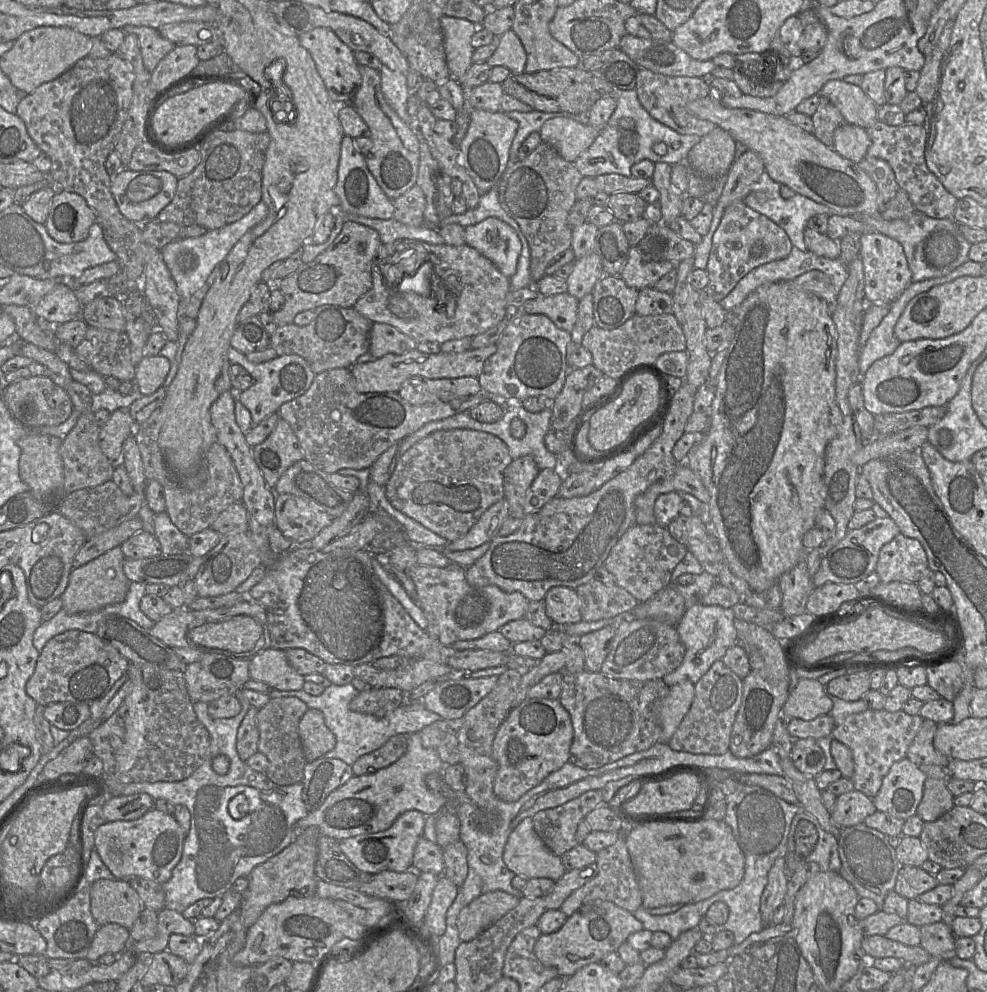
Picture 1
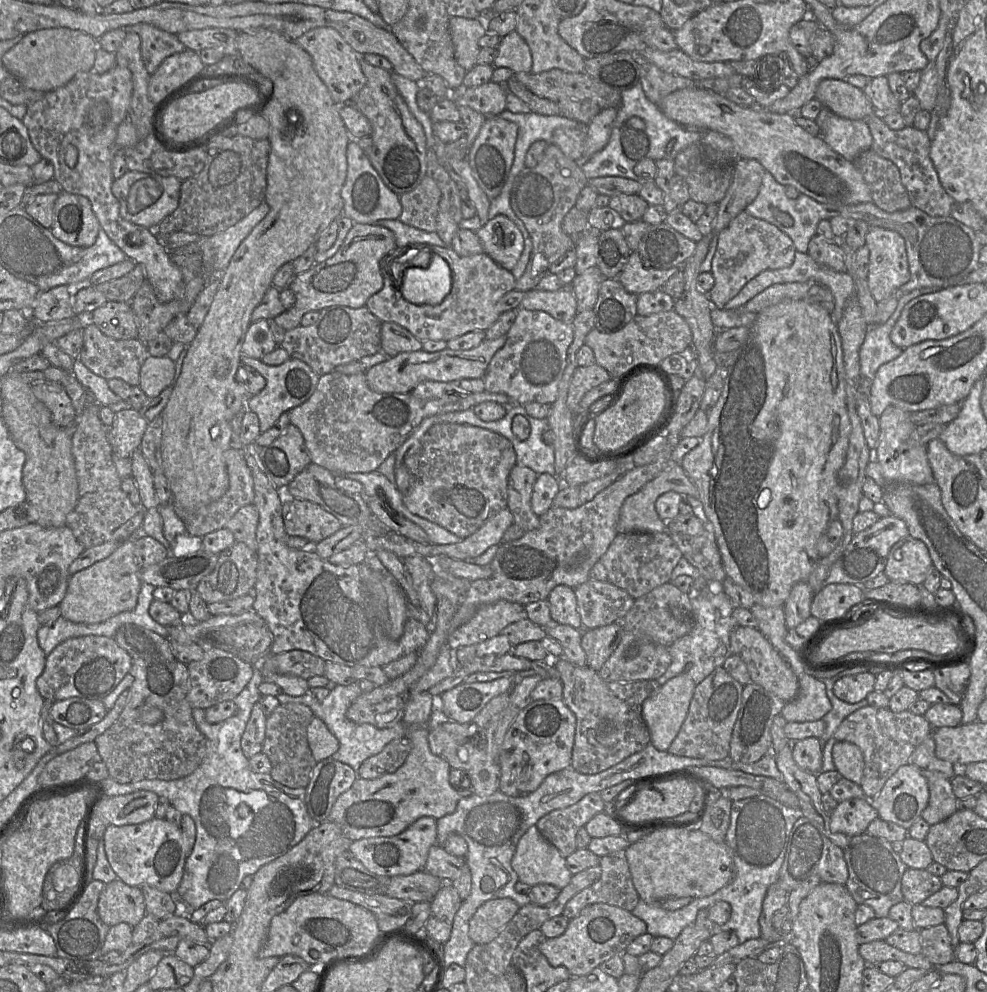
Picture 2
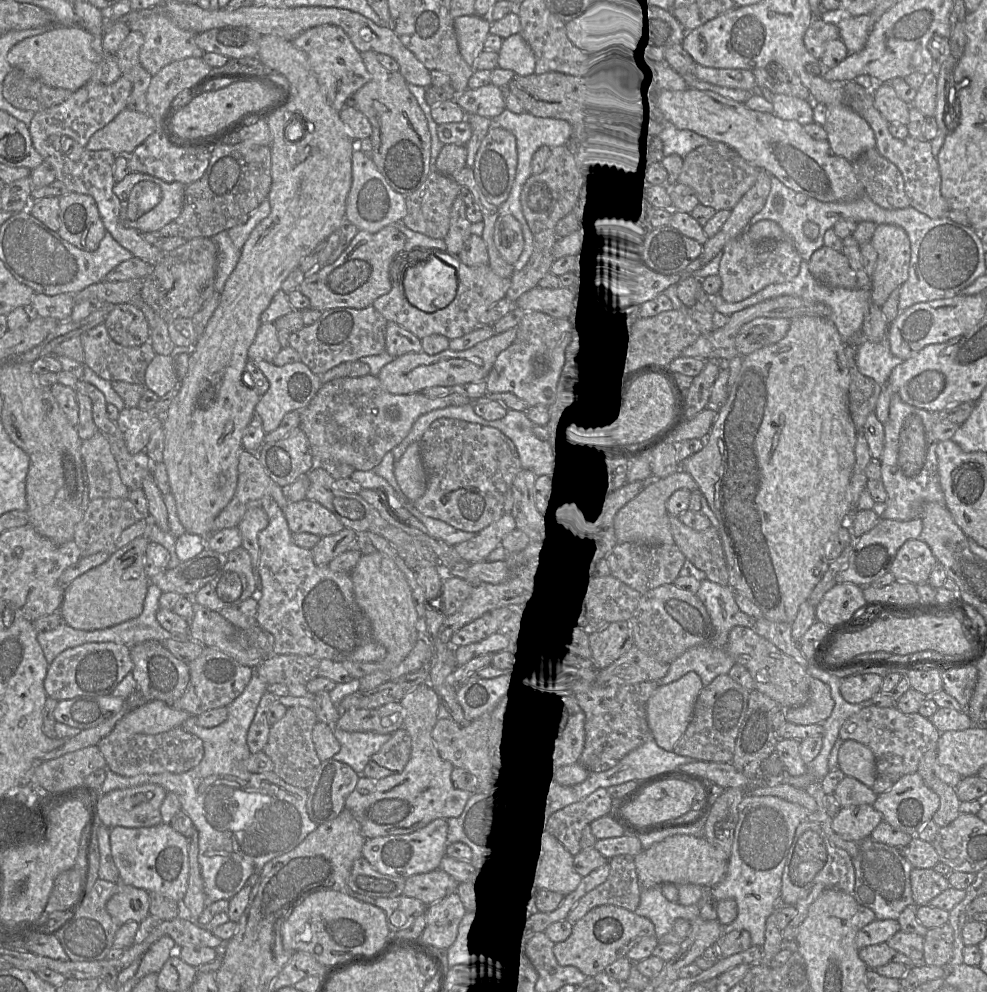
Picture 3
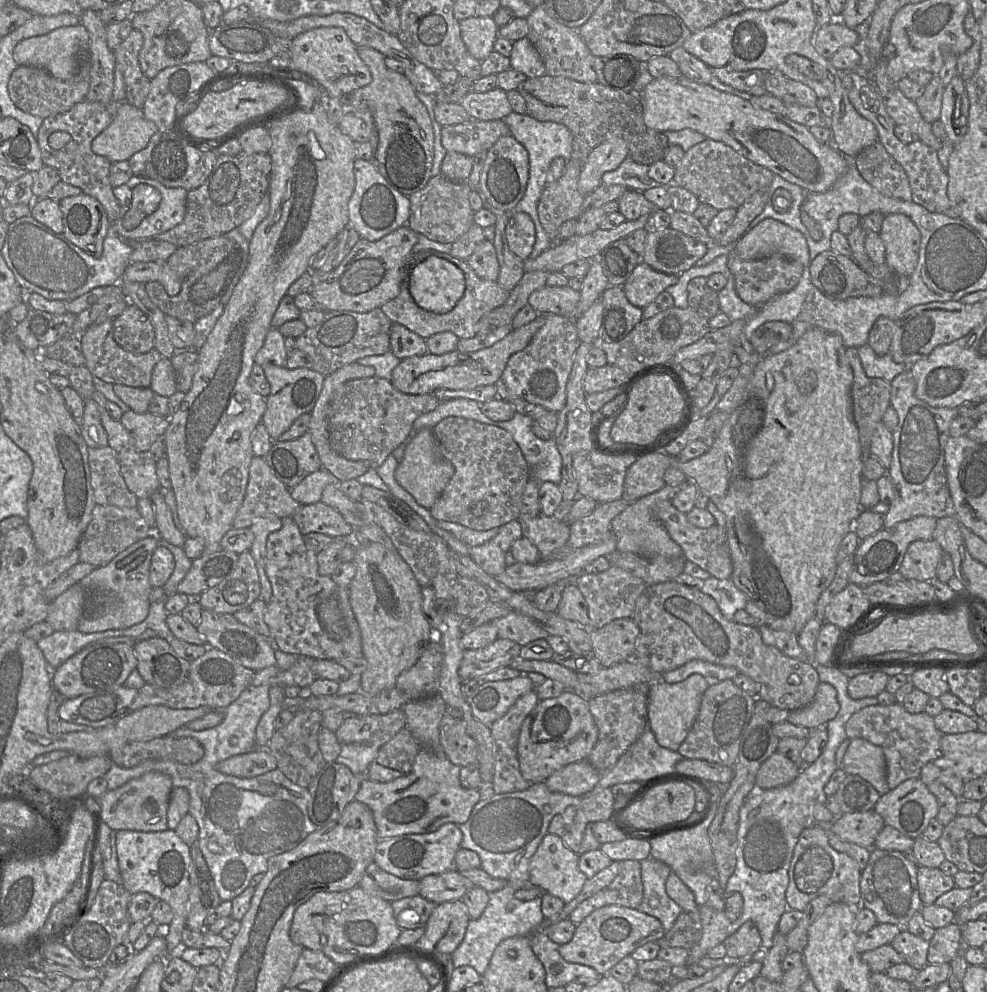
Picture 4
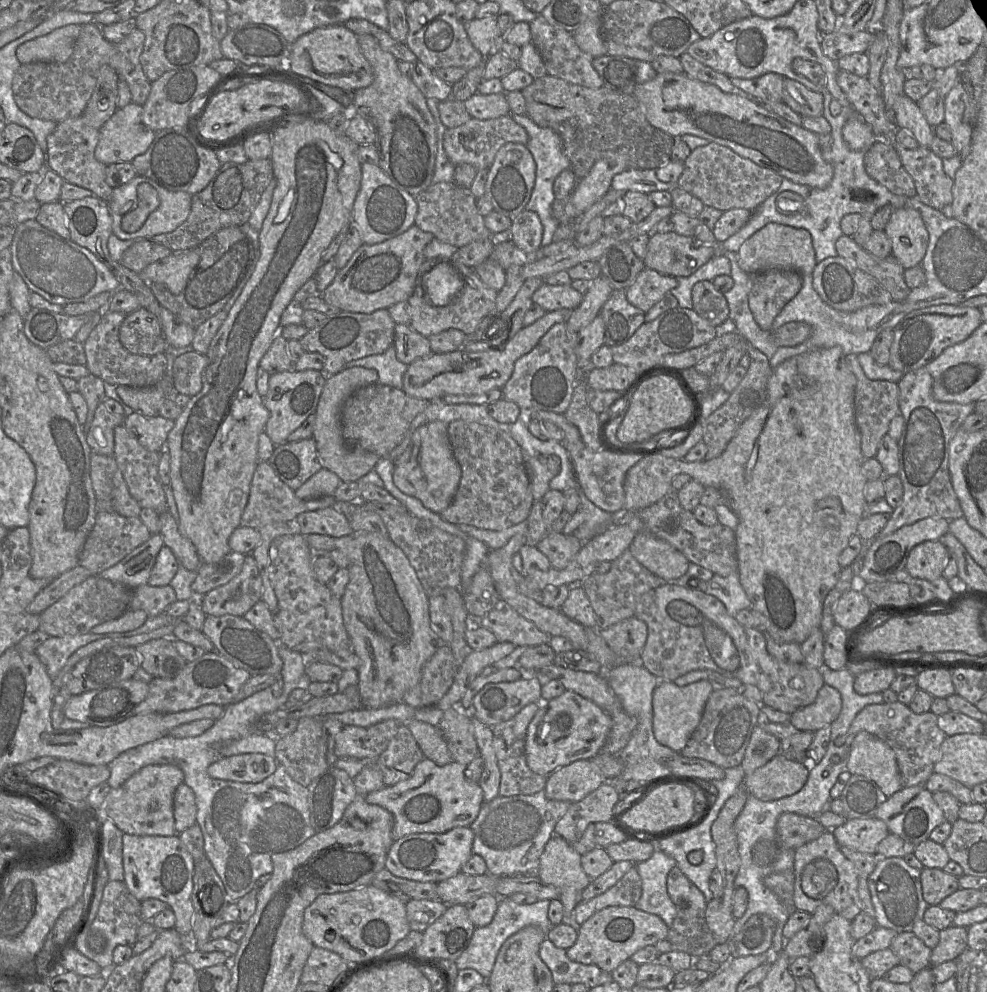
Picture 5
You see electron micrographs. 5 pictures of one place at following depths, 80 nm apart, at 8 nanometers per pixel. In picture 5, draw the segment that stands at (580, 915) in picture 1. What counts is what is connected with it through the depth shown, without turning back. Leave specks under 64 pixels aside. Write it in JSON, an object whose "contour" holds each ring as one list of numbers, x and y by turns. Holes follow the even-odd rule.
{"contour":[[609,906,578,926,577,939,574,945,566,950,566,955,574,962,594,964,606,972,611,972,638,950,664,939,668,931,666,923,655,914,634,906]]}

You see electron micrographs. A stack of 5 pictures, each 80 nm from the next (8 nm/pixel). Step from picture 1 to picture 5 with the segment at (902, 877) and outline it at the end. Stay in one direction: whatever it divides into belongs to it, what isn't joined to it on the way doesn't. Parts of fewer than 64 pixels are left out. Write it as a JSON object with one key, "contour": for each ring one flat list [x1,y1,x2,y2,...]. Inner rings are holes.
{"contour":[[924,867,920,871,920,880,923,898,928,905,939,905,944,898,960,888,958,877,940,868]]}

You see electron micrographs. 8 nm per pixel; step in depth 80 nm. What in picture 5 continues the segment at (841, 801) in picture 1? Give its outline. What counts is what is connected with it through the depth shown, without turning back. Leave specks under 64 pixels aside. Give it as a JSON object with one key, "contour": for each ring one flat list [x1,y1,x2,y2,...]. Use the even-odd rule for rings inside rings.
{"contour":[[876,817,848,818,843,825,827,830,832,831,839,846,874,855,878,844,890,833,886,823]]}

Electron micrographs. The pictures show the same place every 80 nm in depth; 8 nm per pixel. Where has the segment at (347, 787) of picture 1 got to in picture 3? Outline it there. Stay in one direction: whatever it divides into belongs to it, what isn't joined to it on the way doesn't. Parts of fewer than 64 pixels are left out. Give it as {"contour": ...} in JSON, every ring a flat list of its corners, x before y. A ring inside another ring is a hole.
{"contour":[[423,684,408,693,401,704,405,709,403,728,409,733,412,742,406,767,398,774,381,779,360,775,355,789,345,801,345,809,360,823,366,839,408,834,435,819,459,817,471,798,471,794,454,786,451,780,454,766,441,758,432,738,441,704,439,695,429,685]]}

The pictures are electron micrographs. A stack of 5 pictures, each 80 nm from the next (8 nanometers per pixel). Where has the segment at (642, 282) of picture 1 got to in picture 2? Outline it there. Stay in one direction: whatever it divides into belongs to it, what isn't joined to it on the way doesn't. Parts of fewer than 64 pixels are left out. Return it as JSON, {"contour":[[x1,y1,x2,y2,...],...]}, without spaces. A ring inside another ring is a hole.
{"contour":[[632,251,629,260,618,276,624,288,634,294,659,290,681,268,656,269,642,261,638,251]]}

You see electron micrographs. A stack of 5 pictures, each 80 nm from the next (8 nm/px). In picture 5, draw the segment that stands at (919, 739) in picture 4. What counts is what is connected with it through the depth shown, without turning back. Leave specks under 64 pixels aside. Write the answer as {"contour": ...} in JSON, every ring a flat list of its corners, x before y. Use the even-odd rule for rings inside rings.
{"contour":[[901,702,865,706,852,721,849,733,867,731,889,745,895,753,904,787,925,786,941,757,941,745,947,735,938,726,938,716,932,712,914,713]]}

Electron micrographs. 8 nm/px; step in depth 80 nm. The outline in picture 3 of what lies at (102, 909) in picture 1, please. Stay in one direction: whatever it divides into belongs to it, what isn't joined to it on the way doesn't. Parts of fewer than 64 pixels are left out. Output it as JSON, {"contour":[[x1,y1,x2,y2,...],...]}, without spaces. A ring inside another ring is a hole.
{"contour":[[122,884,106,904,112,919,122,925,129,921,141,923,149,914,150,899,146,890]]}

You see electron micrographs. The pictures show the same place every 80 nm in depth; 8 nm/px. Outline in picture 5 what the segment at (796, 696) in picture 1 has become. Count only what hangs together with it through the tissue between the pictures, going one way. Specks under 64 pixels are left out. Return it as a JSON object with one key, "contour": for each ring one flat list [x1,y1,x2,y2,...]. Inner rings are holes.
{"contour":[[824,684,813,703,791,714,789,721,800,731,817,730,835,721,842,709,839,691]]}

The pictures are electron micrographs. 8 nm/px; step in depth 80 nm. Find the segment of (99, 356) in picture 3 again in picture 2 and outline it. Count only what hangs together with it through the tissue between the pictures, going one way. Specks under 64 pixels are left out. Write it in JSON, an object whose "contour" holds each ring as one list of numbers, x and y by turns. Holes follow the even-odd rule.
{"contour":[[89,324,83,329,83,347,78,360,94,374,106,380,117,378,130,386,138,386,141,367,150,356,147,346,138,339,116,340,105,335,94,324]]}

